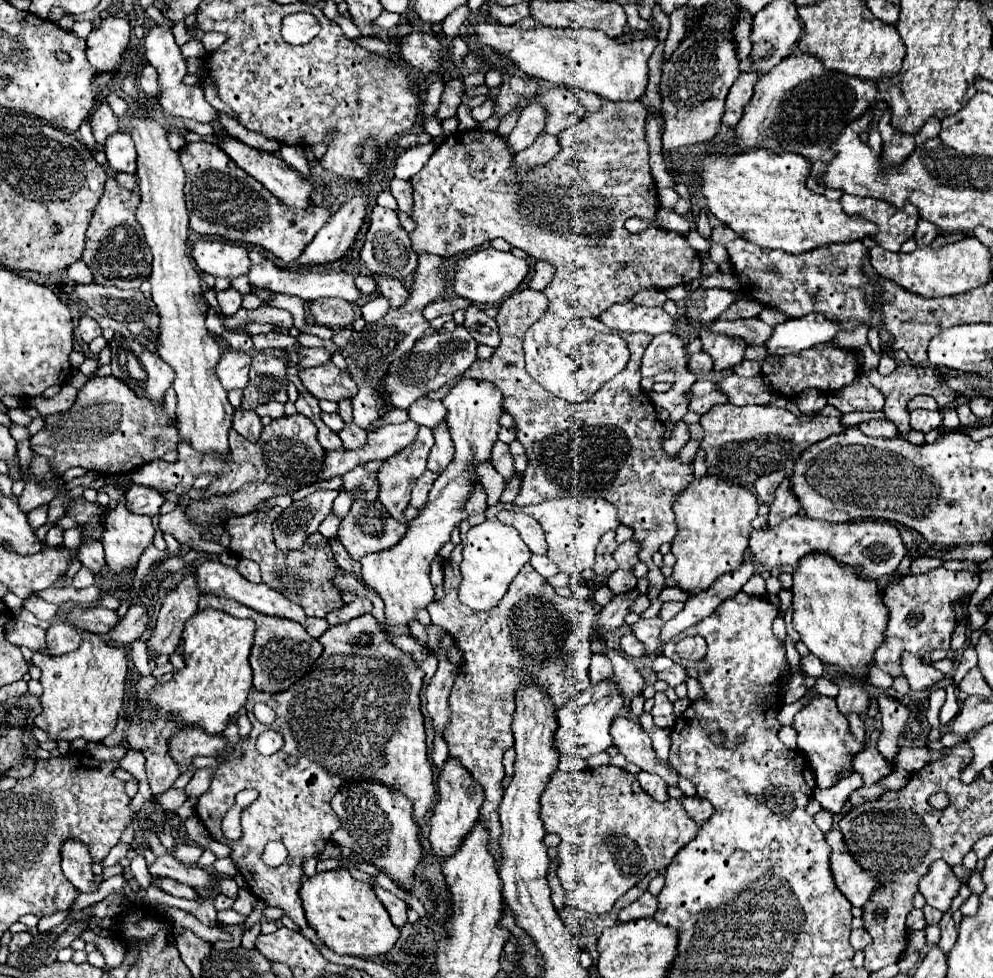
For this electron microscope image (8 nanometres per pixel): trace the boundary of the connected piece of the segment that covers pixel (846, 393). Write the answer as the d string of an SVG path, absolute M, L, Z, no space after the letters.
M861 374L847 388L829 394L829 404L847 412L875 412L883 408L883 394L869 384L869 380Z

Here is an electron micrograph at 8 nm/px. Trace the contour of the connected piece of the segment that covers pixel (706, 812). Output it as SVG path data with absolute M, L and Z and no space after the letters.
M683 796L681 798L681 804L685 806L687 814L697 822L697 824L703 824L711 814L713 814L713 806L709 800L703 800L699 796Z

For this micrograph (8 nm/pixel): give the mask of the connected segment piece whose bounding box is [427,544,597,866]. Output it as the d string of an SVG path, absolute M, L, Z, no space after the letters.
M463 544L451 552L445 572L445 596L427 606L431 622L441 626L457 646L463 650L461 674L463 682L455 682L449 706L451 722L445 728L445 742L449 746L449 756L459 760L469 774L483 786L485 800L479 808L479 822L489 832L491 844L489 852L493 854L497 866L503 860L499 848L499 836L503 834L499 824L497 806L503 798L503 752L513 746L513 710L515 710L515 690L521 682L521 674L533 676L541 686L545 686L555 702L555 708L561 708L571 696L583 692L589 682L589 636L595 622L595 608L591 602L561 598L547 584L547 580L531 566L525 564L517 578L511 582L511 588L501 600L501 604L489 612L473 612L457 598L459 588L459 562Z

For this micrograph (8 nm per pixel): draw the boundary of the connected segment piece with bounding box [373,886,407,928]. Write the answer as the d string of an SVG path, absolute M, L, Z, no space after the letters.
M375 886L373 890L375 890L375 896L381 900L381 904L387 908L393 924L397 928L403 928L407 922L407 904L403 900L399 900L395 894L391 894L389 890L383 890L379 886Z

